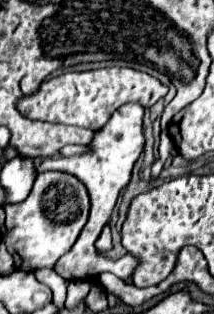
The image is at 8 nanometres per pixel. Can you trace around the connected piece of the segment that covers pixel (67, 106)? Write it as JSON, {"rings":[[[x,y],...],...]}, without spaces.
{"rings":[[[109,67],[109,69],[79,71],[79,73],[53,77],[49,79],[49,85],[41,85],[39,93],[31,97],[23,97],[17,103],[17,109],[29,119],[77,125],[77,127],[99,131],[101,127],[107,125],[109,117],[121,105],[135,101],[135,103],[141,103],[143,107],[151,107],[165,95],[167,95],[167,87],[155,77],[129,67]]]}

